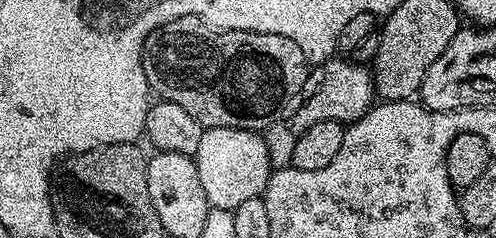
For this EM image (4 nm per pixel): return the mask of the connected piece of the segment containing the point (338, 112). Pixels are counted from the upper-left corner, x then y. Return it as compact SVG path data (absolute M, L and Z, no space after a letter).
M333 57L325 63L315 64L304 82L302 98L291 108L290 117L272 123L262 132L273 168L279 169L291 164L296 139L302 137L310 125L318 125L318 121L338 121L345 125L355 123L374 106L375 95L376 84L372 82L371 70L365 64L354 63L348 57Z

